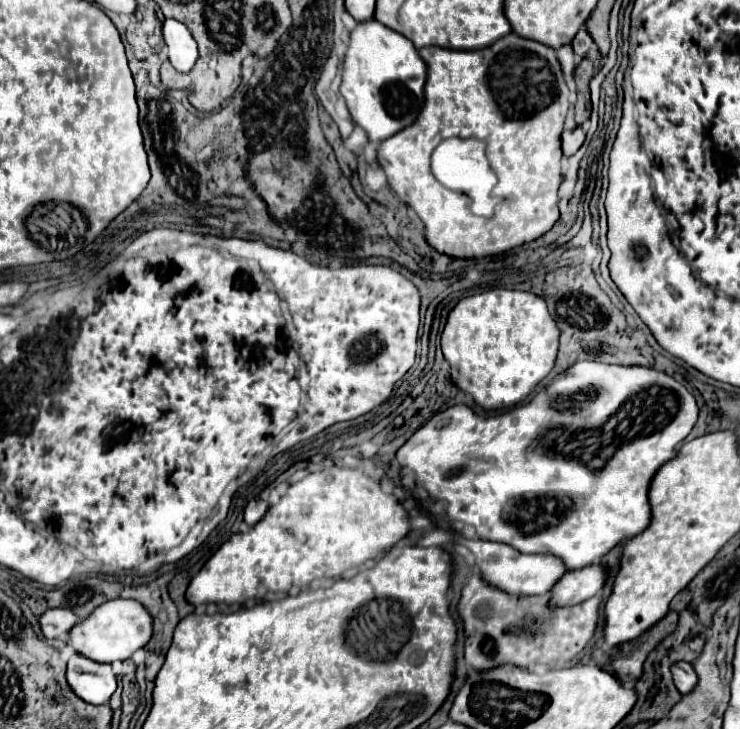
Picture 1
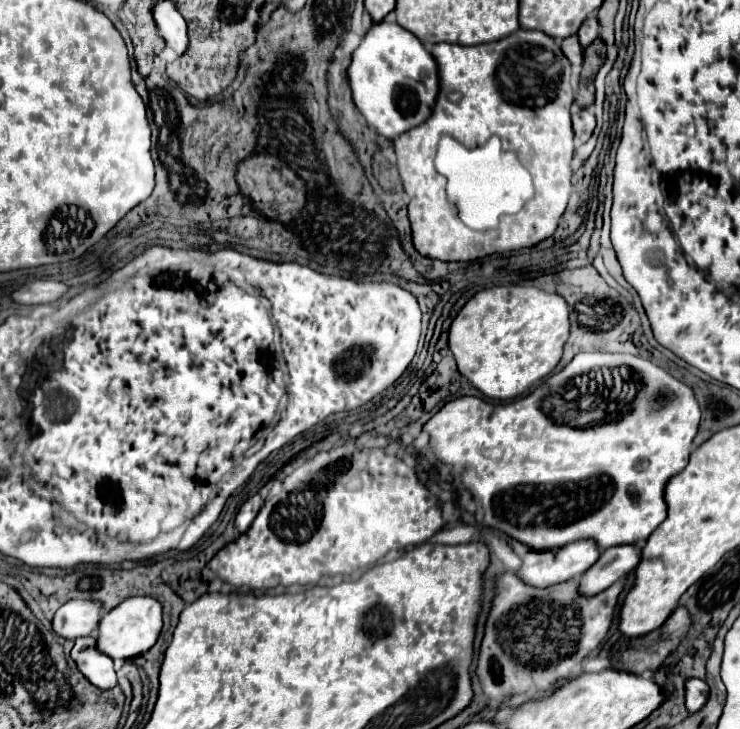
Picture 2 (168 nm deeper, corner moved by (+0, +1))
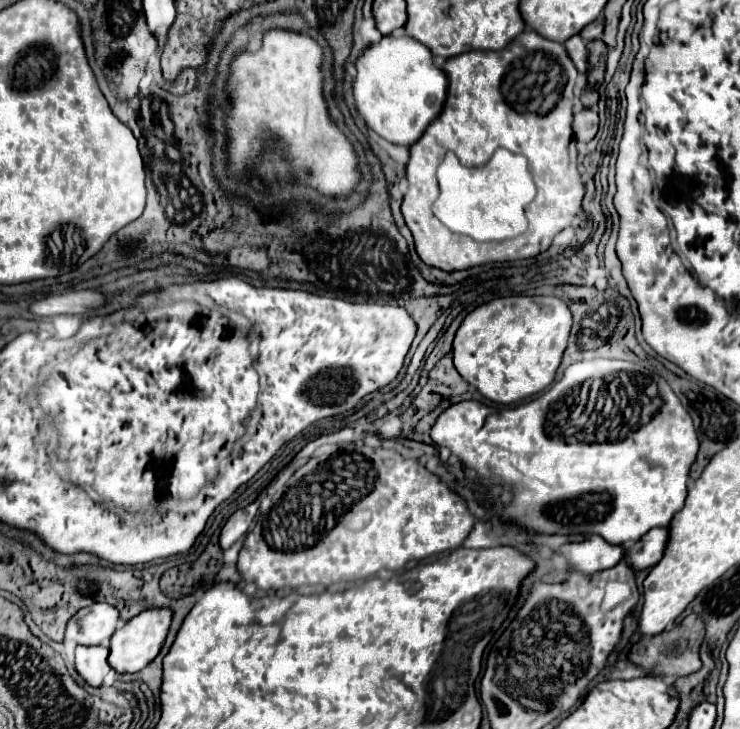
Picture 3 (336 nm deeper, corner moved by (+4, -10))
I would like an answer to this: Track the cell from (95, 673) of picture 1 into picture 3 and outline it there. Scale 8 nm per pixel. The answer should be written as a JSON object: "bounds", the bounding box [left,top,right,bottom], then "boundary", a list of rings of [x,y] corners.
{"bounds":[76,647,110,687],"boundary":[[[76,647],[76,671],[92,687],[102,687],[110,671],[108,647]]]}

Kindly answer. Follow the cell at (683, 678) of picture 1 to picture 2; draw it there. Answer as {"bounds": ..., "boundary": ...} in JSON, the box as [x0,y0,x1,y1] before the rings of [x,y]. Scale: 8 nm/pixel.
{"bounds":[686,678,710,712],"boundary":[[[690,678],[686,680],[686,708],[688,712],[698,712],[710,696],[710,688],[704,680],[698,678]]]}

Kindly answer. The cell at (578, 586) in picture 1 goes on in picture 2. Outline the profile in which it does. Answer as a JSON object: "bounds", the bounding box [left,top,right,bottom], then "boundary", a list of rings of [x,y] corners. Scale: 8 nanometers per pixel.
{"bounds":[582,544,642,596],"boundary":[[[620,544],[606,548],[598,562],[582,574],[582,594],[592,596],[606,590],[618,578],[626,576],[640,564],[642,546],[640,544]]]}

